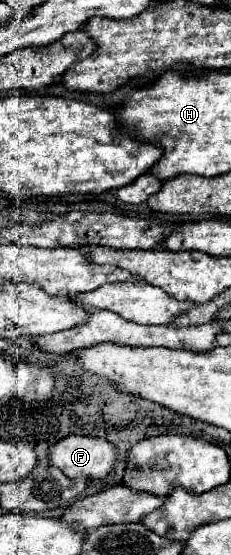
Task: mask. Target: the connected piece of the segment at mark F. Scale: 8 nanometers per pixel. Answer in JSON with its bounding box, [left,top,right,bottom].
[48,435,118,479]

